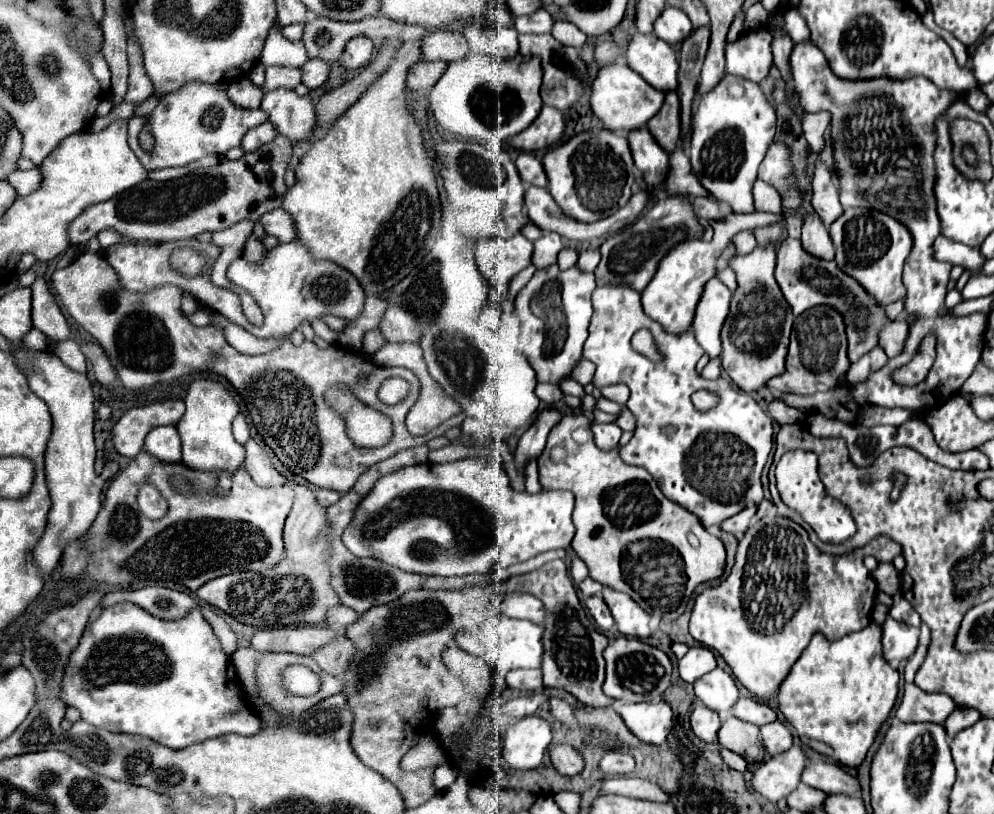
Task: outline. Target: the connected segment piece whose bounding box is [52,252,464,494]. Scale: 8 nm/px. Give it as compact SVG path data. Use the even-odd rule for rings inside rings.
M82 252L70 266L56 270L52 274L52 286L58 292L60 302L64 304L70 318L104 348L122 386L128 390L140 390L160 382L178 380L180 376L186 376L190 374L190 370L194 370L224 376L242 396L246 396L244 392L252 388L256 380L280 370L280 378L270 378L270 394L252 394L254 400L246 402L246 408L258 434L272 448L278 460L294 474L304 476L310 484L318 488L328 488L344 494L370 466L394 456L400 450L426 444L430 438L442 436L446 430L460 426L464 420L464 412L460 412L454 418L436 426L432 432L424 436L412 436L406 430L404 418L420 396L420 382L408 368L376 368L372 366L372 362L358 358L346 348L322 350L308 340L302 346L294 346L290 340L284 340L280 348L270 354L240 354L226 342L220 326L200 328L190 324L180 308L180 288L164 286L148 294L124 292L118 284L114 268L106 262L104 256L98 256L96 252ZM362 374L368 374L366 382L360 382ZM392 376L408 380L410 394L406 400L402 400L402 404L386 406L378 400L376 392L380 384ZM334 382L348 382L348 390L360 402L386 414L392 420L394 434L390 438L390 444L382 448L358 448L354 446L354 442L350 442L344 418L334 412L334 408L330 408L324 400L324 392Z

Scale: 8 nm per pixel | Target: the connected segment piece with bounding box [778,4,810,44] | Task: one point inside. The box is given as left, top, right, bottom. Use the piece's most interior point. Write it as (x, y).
(795, 26)

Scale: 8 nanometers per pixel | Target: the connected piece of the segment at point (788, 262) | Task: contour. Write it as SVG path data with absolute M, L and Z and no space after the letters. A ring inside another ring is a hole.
M784 240L782 246L778 248L778 260L776 260L776 282L784 294L784 298L788 300L788 304L792 306L794 316L800 316L802 312L806 312L812 306L832 306L836 308L842 316L844 316L844 324L846 324L846 334L850 338L850 354L848 358L852 362L858 362L866 352L870 352L874 346L878 346L878 338L880 338L880 330L892 322L886 316L886 310L874 300L874 296L870 296L864 286L860 286L858 280L854 280L852 276L844 274L836 262L828 262L822 258L816 258L812 254L808 254L800 240Z

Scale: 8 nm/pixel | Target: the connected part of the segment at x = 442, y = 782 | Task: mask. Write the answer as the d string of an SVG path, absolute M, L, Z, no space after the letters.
M442 764L442 766L436 768L436 772L434 772L434 786L436 786L438 790L448 788L454 780L456 780L456 772L454 772L454 768L450 768L448 764Z

